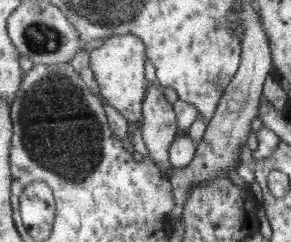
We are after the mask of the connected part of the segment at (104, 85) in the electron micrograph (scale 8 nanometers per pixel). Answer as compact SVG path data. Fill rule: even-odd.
M125 33L124 36L117 34L106 37L104 44L99 45L90 54L94 77L108 104L112 104L112 107L115 107L130 123L138 125L143 119L143 102L148 92L146 82L148 52L144 41L133 33Z

